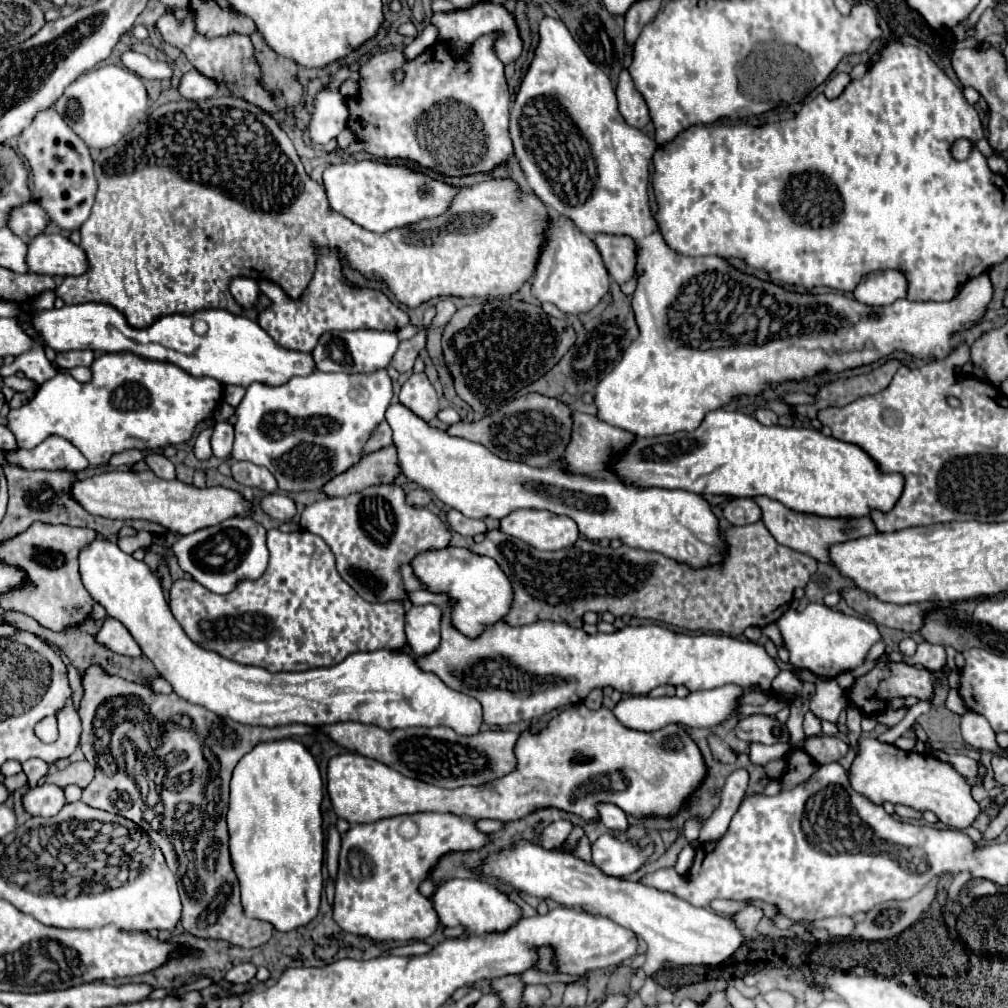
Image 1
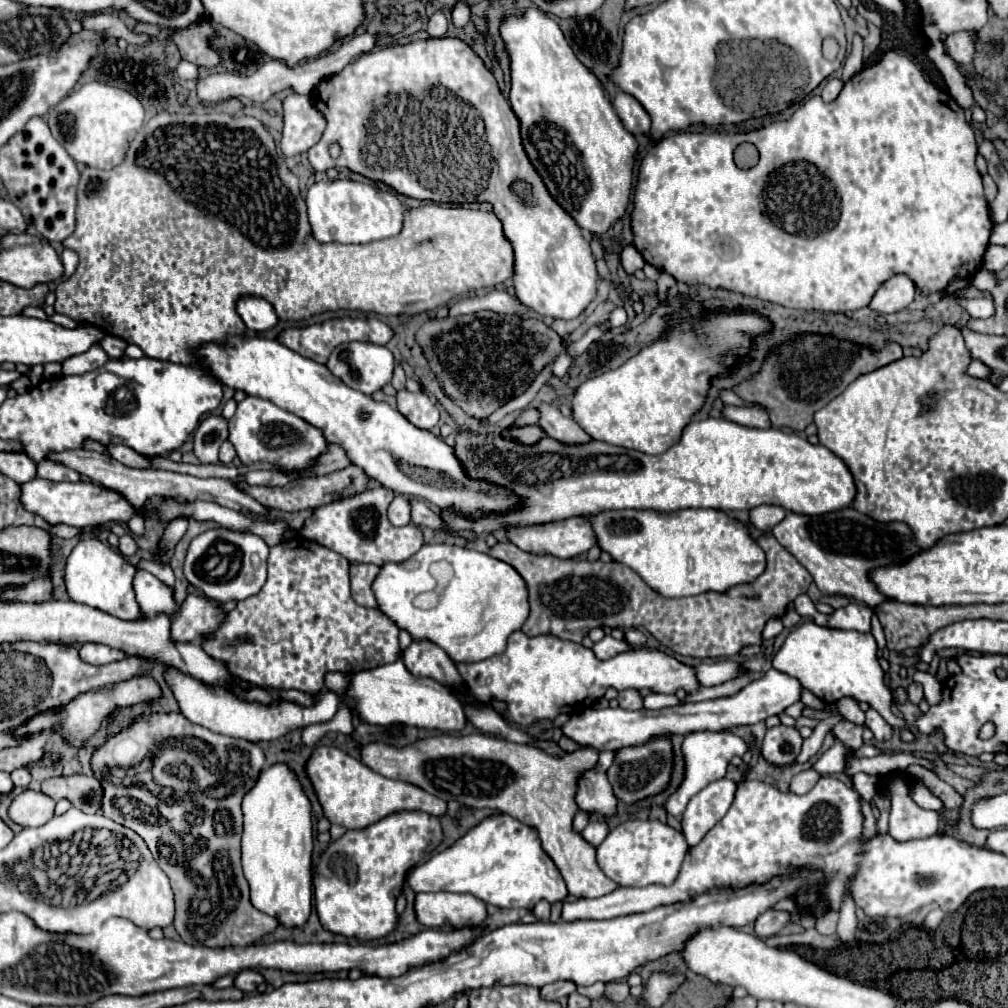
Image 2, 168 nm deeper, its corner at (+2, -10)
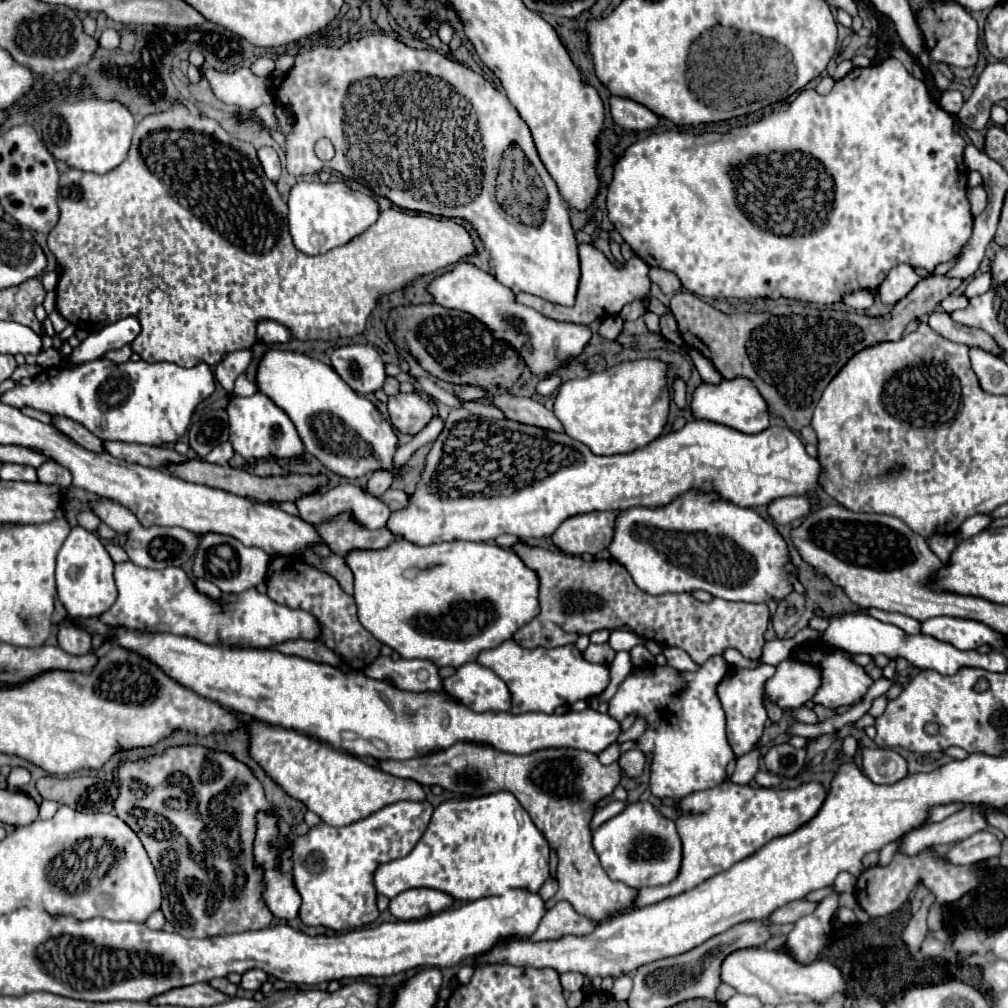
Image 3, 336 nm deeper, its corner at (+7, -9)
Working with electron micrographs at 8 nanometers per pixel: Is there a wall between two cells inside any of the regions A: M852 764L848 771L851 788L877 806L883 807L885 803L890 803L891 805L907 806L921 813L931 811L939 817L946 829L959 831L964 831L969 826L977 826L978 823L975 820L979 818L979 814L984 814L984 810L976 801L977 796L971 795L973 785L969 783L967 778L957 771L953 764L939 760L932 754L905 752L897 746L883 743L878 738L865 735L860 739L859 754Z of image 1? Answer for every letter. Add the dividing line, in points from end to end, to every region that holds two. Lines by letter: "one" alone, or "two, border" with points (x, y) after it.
A: one

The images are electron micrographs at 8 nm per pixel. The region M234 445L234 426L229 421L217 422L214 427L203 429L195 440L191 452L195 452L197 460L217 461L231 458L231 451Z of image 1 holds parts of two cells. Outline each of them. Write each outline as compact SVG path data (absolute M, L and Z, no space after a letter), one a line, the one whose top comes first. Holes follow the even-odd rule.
M229 421L217 422L212 427L210 446L212 457L217 461L231 458L231 451L234 445L234 426Z
M207 427L205 430L203 429L197 436L194 447L190 449L192 453L195 452L197 460L207 460L207 458L210 461L213 460L212 448L210 446L211 434L212 427Z

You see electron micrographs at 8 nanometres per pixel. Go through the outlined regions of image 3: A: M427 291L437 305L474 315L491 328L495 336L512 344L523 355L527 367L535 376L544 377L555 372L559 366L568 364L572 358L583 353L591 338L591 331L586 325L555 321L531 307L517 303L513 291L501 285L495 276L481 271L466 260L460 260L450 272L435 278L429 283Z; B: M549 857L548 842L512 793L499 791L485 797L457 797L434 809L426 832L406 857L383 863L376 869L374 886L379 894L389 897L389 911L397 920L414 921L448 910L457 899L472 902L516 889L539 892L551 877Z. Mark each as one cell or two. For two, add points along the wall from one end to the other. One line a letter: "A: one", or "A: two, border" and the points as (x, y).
A: one
B: two, border (390, 899), (408, 888), (428, 887), (443, 890), (454, 900)

